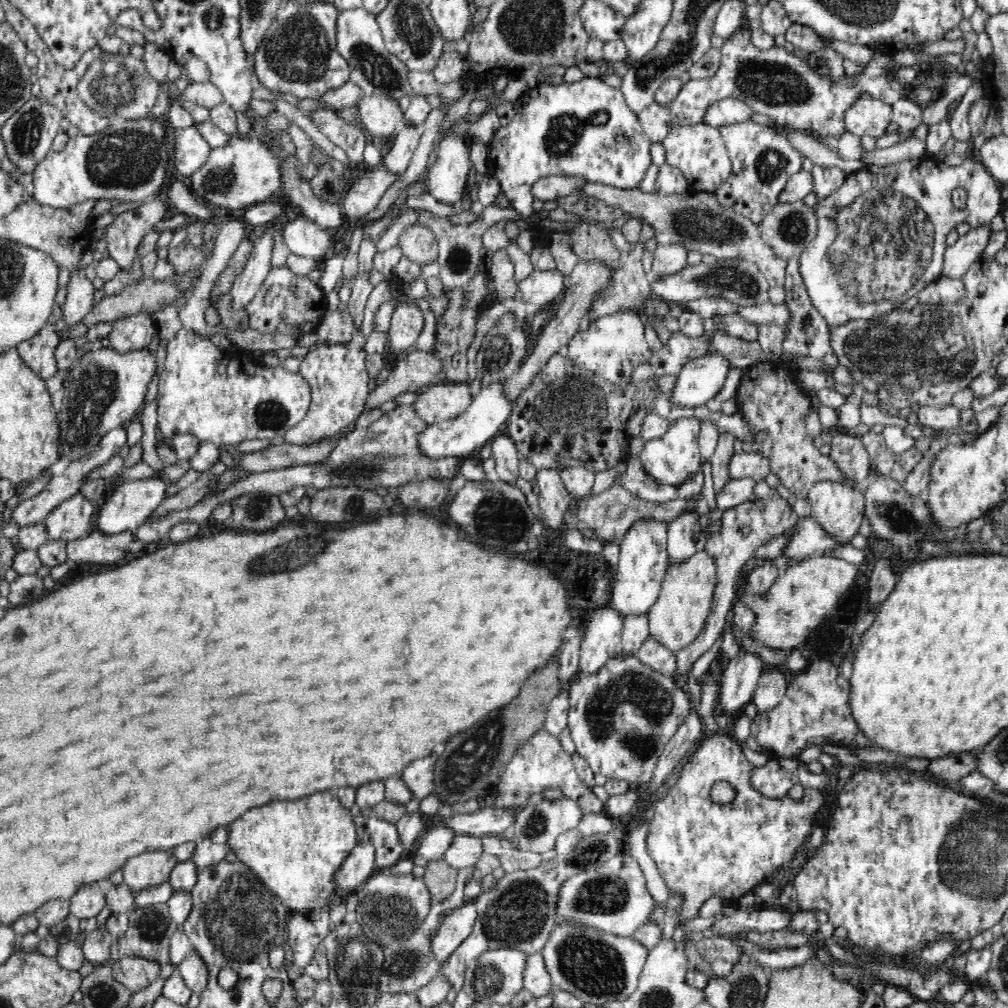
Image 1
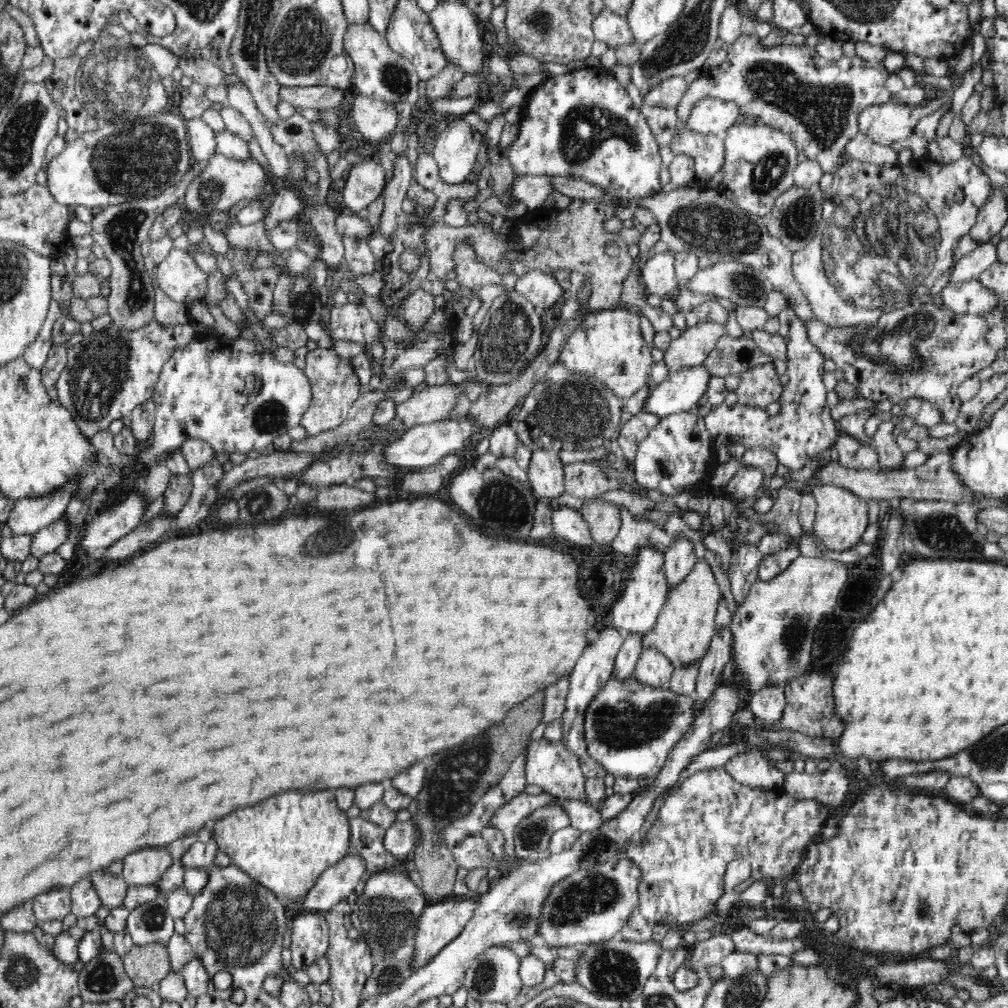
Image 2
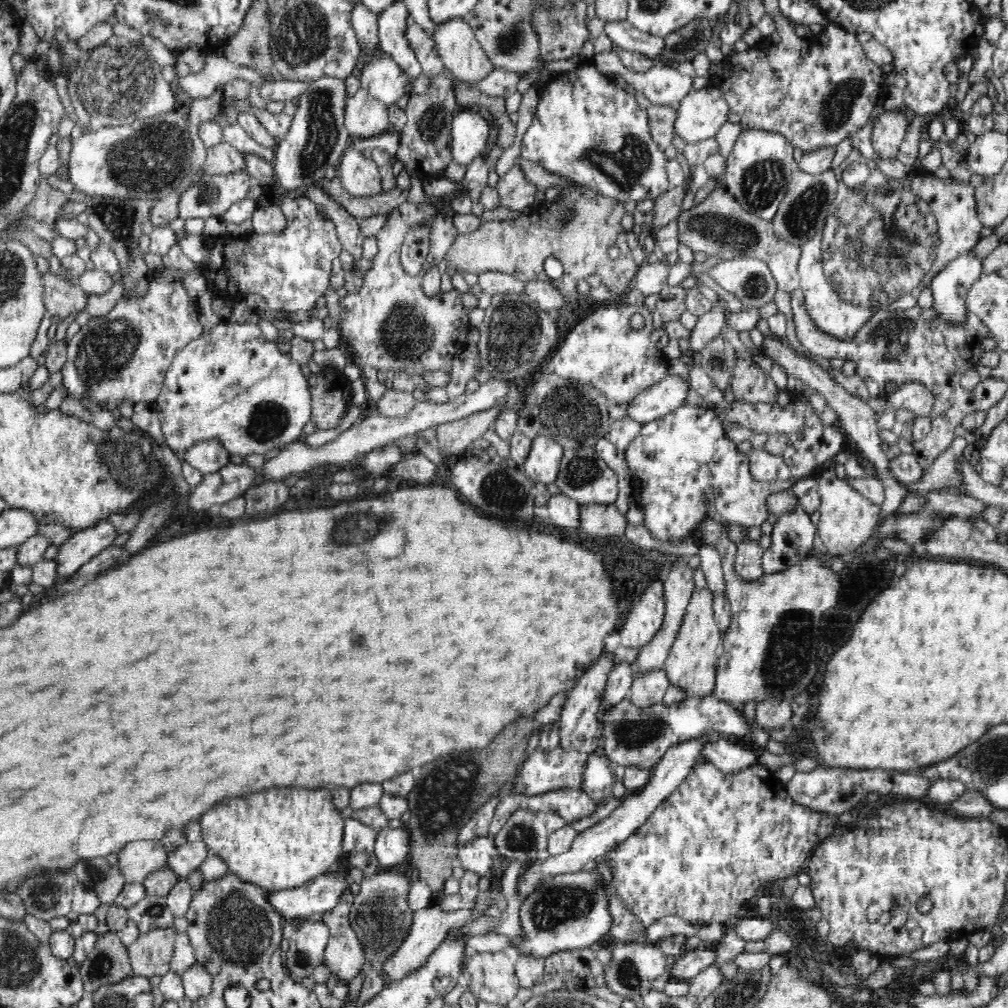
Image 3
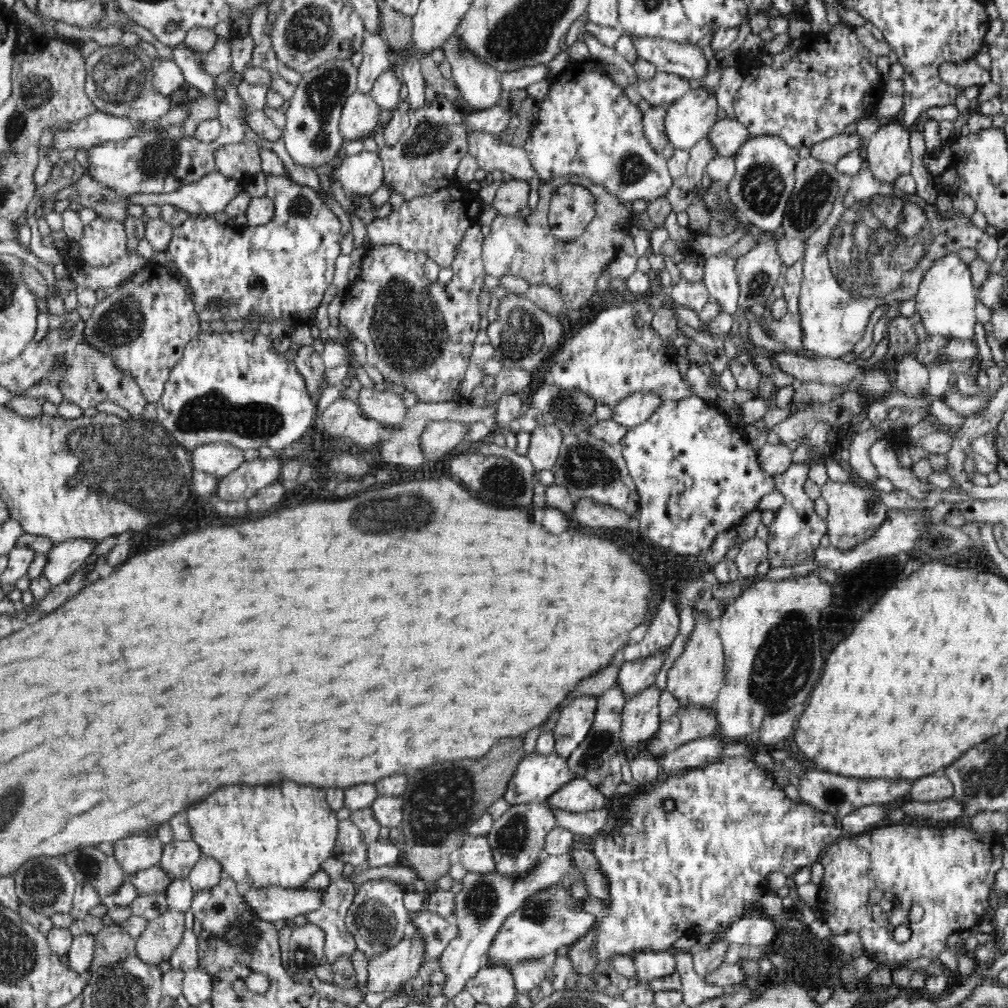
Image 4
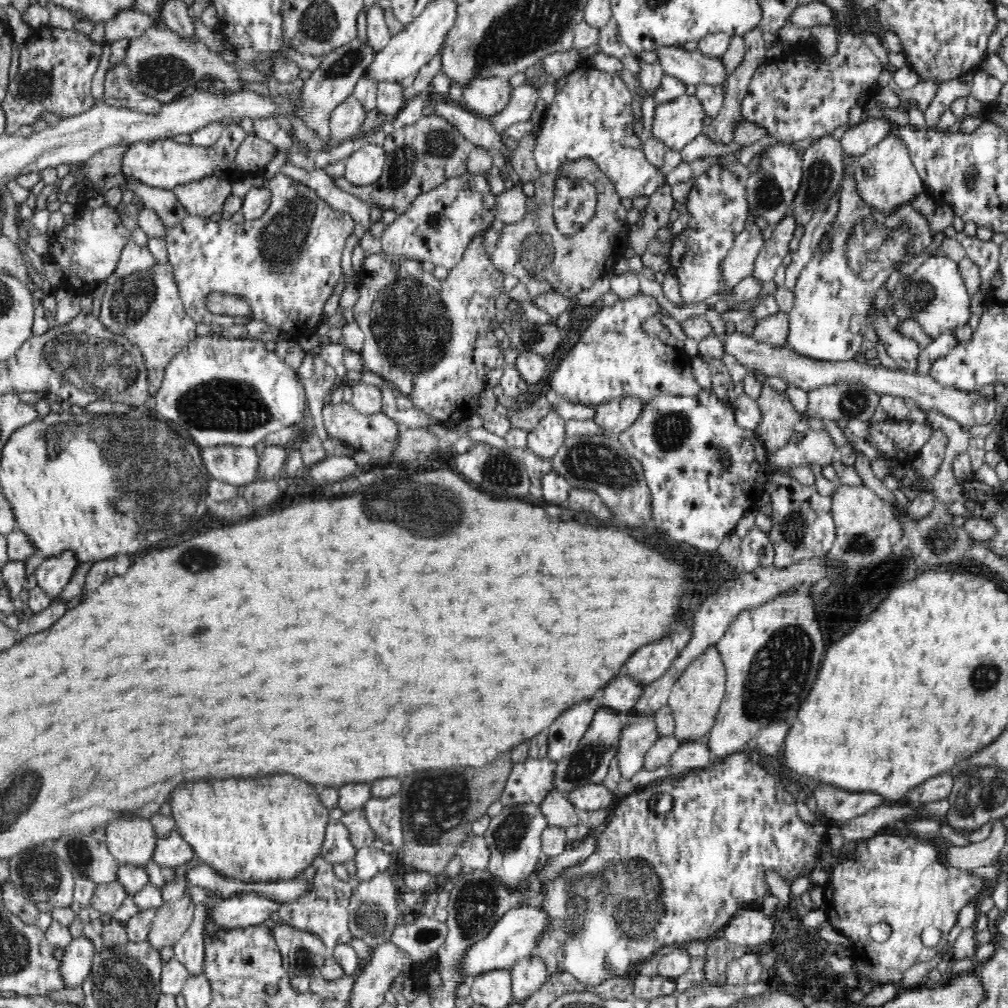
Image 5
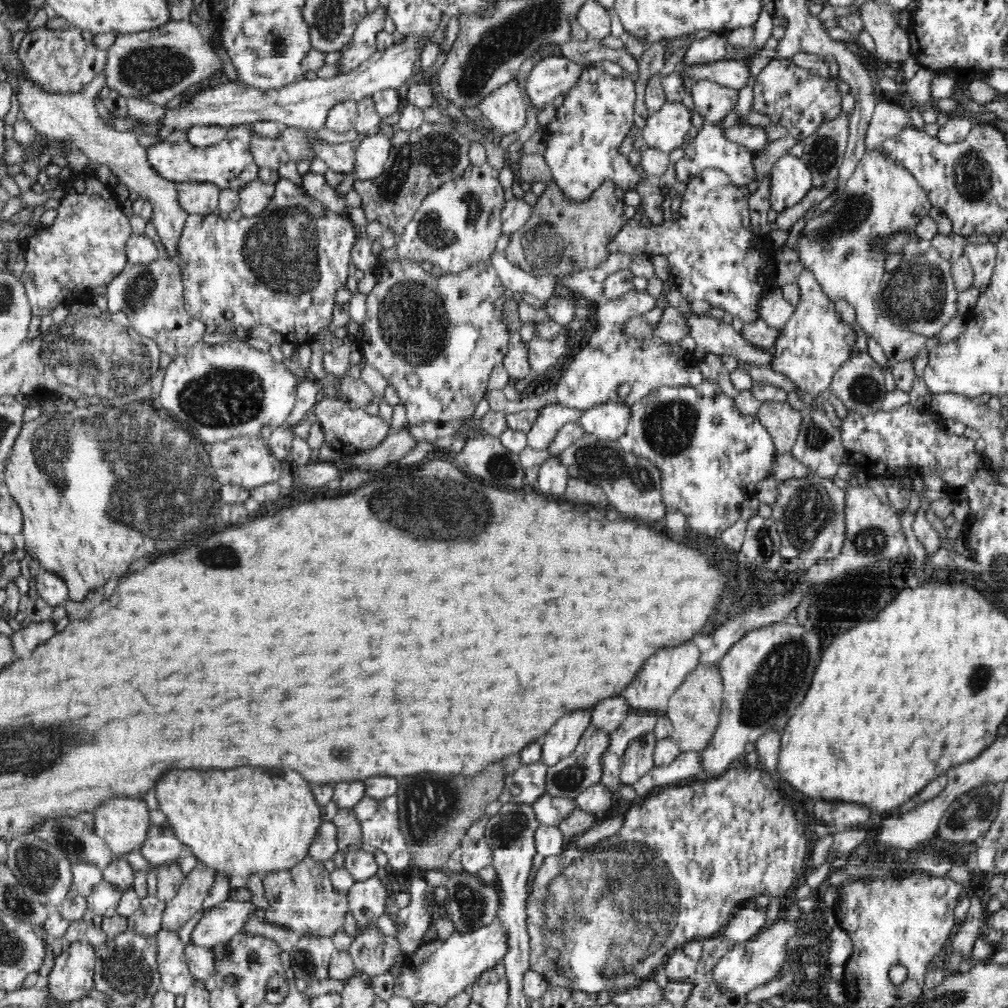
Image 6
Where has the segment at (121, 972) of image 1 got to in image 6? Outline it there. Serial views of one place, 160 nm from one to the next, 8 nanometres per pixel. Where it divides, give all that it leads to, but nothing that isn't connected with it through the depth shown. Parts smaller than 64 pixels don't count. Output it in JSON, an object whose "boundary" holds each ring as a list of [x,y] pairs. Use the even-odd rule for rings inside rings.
{"boundary":[[[196,866],[184,877],[177,895],[166,902],[162,926],[164,929],[179,930],[187,920],[202,909],[210,896],[214,882],[220,872],[209,866]]]}

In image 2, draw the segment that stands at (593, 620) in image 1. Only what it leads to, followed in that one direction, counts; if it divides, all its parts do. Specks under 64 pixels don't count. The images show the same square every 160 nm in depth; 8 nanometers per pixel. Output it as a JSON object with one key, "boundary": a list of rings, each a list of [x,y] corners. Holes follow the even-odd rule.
{"boundary":[[[606,626],[598,632],[598,638],[591,641],[578,662],[572,674],[569,677],[569,692],[566,697],[565,710],[563,713],[562,727],[562,745],[569,752],[578,756],[588,753],[588,744],[586,741],[586,715],[590,704],[596,700],[602,690],[609,683],[613,676],[615,658],[624,642],[624,636],[619,633],[615,627]]]}

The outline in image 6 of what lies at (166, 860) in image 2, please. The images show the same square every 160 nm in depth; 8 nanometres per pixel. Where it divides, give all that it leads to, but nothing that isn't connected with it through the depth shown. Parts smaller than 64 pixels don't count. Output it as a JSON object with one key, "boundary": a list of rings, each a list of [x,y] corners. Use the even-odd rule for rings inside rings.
{"boundary":[[[112,796],[104,802],[99,802],[93,808],[94,833],[102,838],[110,848],[114,858],[139,850],[142,842],[146,840],[146,830],[150,824],[149,810],[144,798],[140,800],[134,796]]]}

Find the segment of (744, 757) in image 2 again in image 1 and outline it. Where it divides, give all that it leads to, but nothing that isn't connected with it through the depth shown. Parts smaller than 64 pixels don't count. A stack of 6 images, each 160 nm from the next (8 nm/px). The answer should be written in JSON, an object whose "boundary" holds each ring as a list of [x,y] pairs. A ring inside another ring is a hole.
{"boundary":[[[774,758],[750,772],[751,787],[760,795],[769,796],[771,799],[786,796],[797,781],[797,776],[780,767],[778,760]]]}

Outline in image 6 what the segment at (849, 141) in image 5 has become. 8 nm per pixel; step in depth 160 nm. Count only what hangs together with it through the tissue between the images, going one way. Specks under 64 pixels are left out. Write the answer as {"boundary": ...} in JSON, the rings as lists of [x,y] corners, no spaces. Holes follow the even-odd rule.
{"boundary":[[[890,99],[878,100],[866,132],[868,150],[874,149],[881,140],[896,136],[911,124],[912,116],[906,107]]]}

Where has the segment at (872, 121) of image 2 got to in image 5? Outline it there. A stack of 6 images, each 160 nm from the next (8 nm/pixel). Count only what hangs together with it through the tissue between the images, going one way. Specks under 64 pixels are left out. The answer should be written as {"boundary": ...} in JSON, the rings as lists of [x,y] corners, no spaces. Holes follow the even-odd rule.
{"boundary":[[[894,133],[857,157],[853,173],[854,188],[862,202],[884,217],[893,216],[901,207],[911,206],[918,196],[927,194],[923,180],[909,157],[908,149]]]}

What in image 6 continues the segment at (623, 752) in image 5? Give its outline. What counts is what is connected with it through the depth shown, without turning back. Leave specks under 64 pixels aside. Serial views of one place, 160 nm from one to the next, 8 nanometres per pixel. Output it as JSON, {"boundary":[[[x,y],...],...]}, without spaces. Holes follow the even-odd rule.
{"boundary":[[[654,733],[635,739],[626,749],[621,771],[621,784],[636,784],[652,768],[655,768],[654,754],[658,739]]]}

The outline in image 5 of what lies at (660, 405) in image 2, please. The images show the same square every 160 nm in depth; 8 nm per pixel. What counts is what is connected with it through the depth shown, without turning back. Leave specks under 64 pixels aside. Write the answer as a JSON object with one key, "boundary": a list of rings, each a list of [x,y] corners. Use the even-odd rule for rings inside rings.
{"boundary":[[[633,397],[612,399],[596,407],[593,421],[602,432],[618,436],[637,419],[642,404],[644,402]]]}

